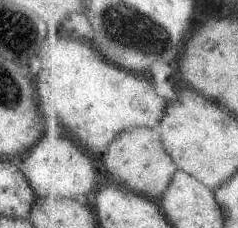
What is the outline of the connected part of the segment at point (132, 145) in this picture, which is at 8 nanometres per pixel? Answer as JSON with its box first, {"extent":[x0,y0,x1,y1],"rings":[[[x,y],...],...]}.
{"extent":[104,126,180,200],"rings":[[[146,126],[133,128],[120,135],[120,139],[112,143],[112,149],[104,157],[104,161],[115,182],[128,183],[132,190],[143,192],[156,200],[162,199],[164,193],[167,193],[180,170],[179,164],[166,149],[163,135]]]}

